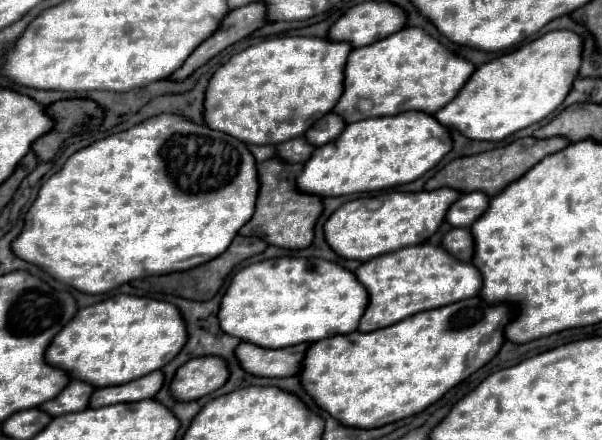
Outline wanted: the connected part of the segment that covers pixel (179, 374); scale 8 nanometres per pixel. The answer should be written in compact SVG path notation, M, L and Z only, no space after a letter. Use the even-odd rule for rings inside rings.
M218 356L190 358L190 362L182 364L176 370L170 382L170 394L178 402L192 402L218 390L226 380L228 368L222 358Z

